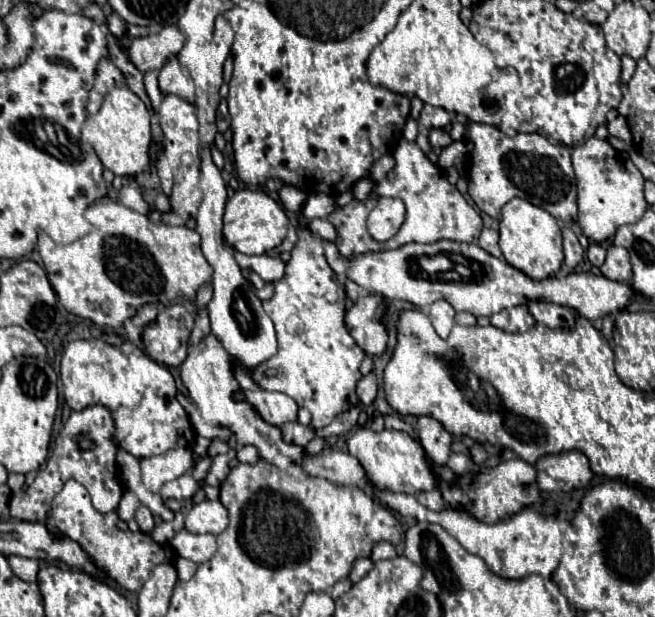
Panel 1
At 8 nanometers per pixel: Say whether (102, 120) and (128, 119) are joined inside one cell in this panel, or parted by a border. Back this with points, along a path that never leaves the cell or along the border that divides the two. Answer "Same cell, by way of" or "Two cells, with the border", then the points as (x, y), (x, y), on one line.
Same cell, by way of (102, 124)

